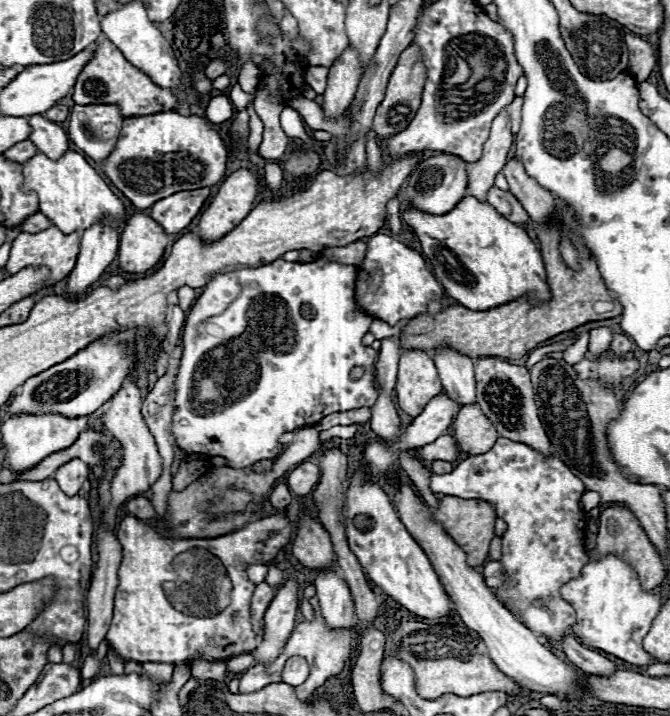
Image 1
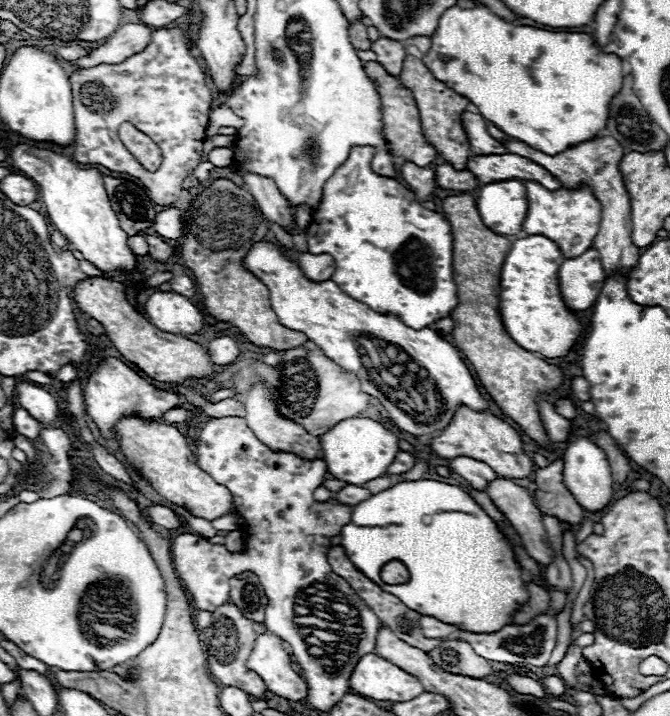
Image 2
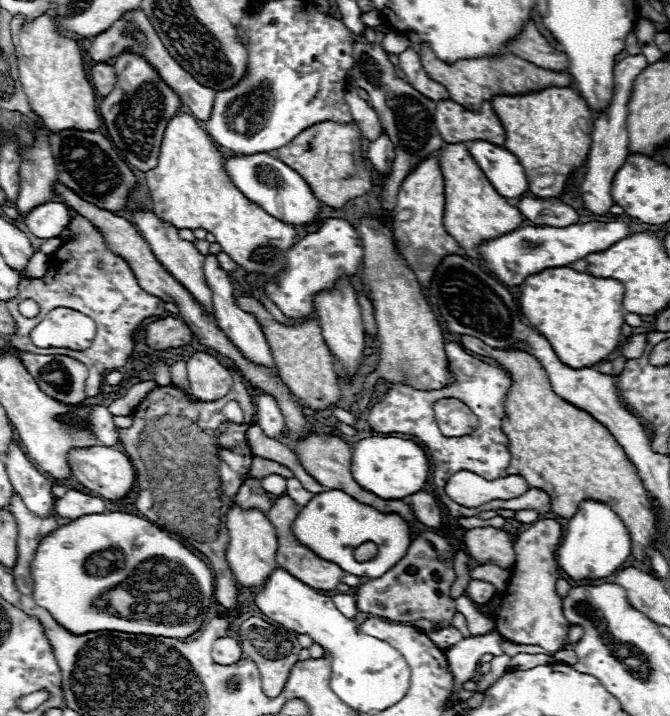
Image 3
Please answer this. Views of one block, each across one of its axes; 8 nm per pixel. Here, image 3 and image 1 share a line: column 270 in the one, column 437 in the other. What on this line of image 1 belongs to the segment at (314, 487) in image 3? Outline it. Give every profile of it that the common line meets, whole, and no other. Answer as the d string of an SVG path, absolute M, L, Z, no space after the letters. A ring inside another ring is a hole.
M440 436L436 438L432 444L420 446L414 450L416 458L420 458L422 462L434 462L434 460L446 460L452 462L458 458L458 448L456 448L456 440L452 436Z

